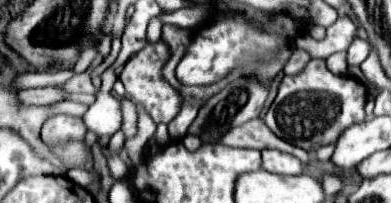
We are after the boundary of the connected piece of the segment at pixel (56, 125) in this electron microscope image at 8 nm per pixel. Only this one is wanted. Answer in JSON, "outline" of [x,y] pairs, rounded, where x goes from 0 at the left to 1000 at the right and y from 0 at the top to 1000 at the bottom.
{"outline":[[[143,562],[123,571],[107,631],[107,680],[128,700],[164,700],[164,690],[210,690],[220,660],[220,611],[210,581],[174,571],[174,562]]]}

